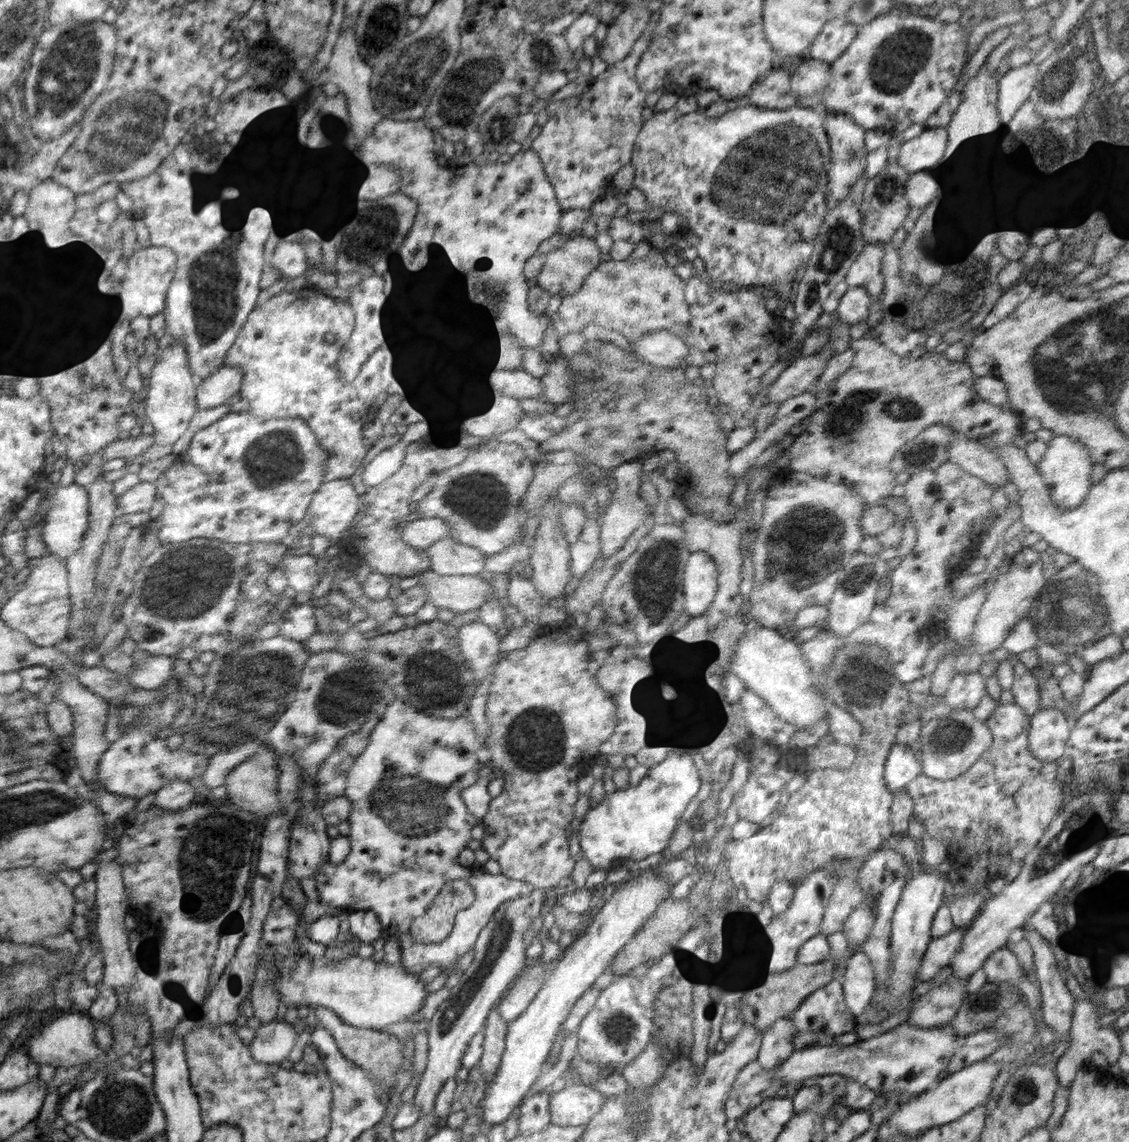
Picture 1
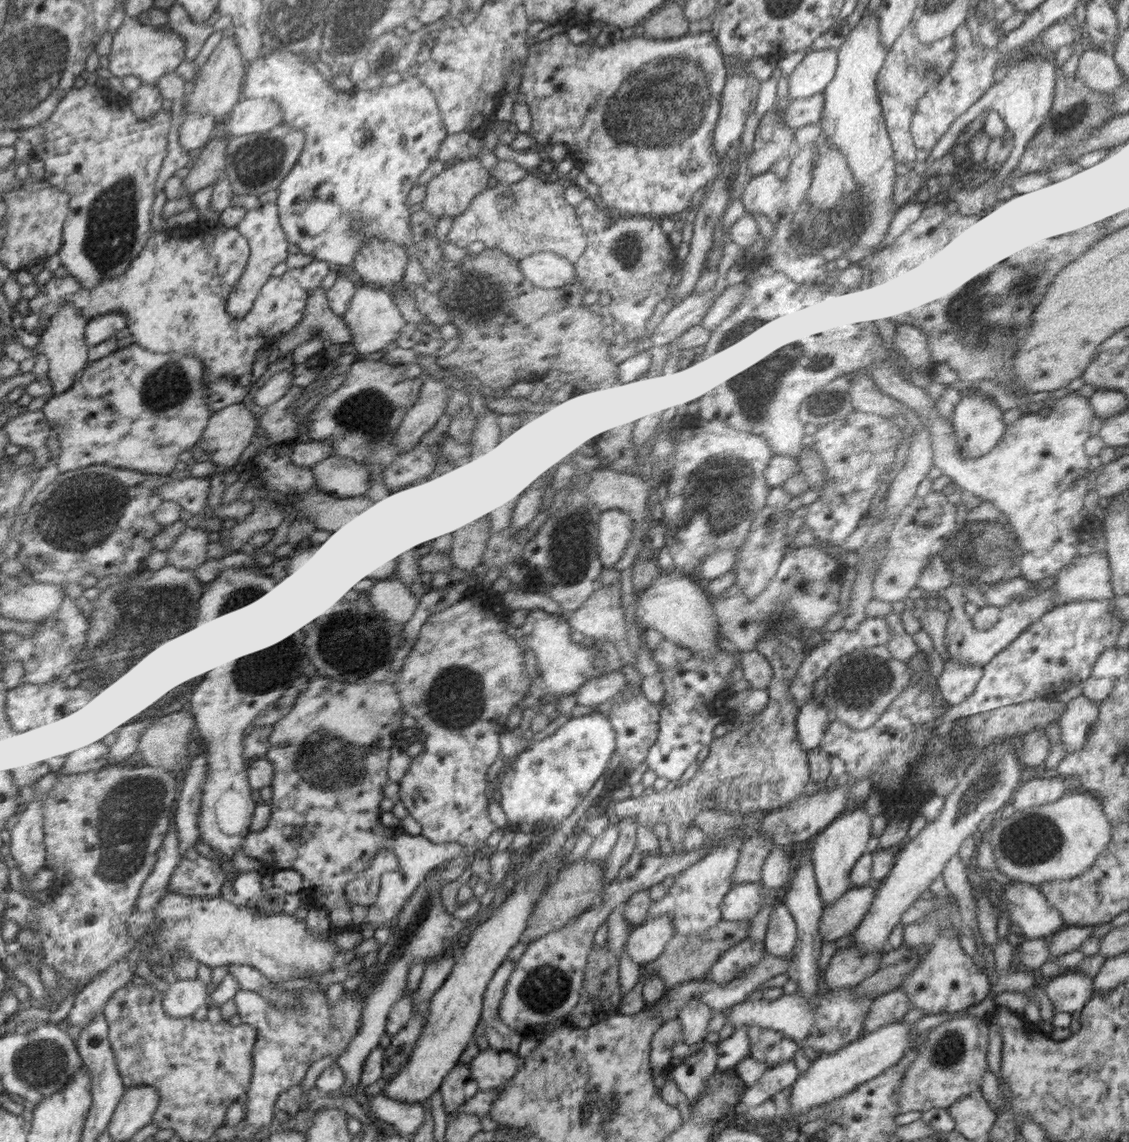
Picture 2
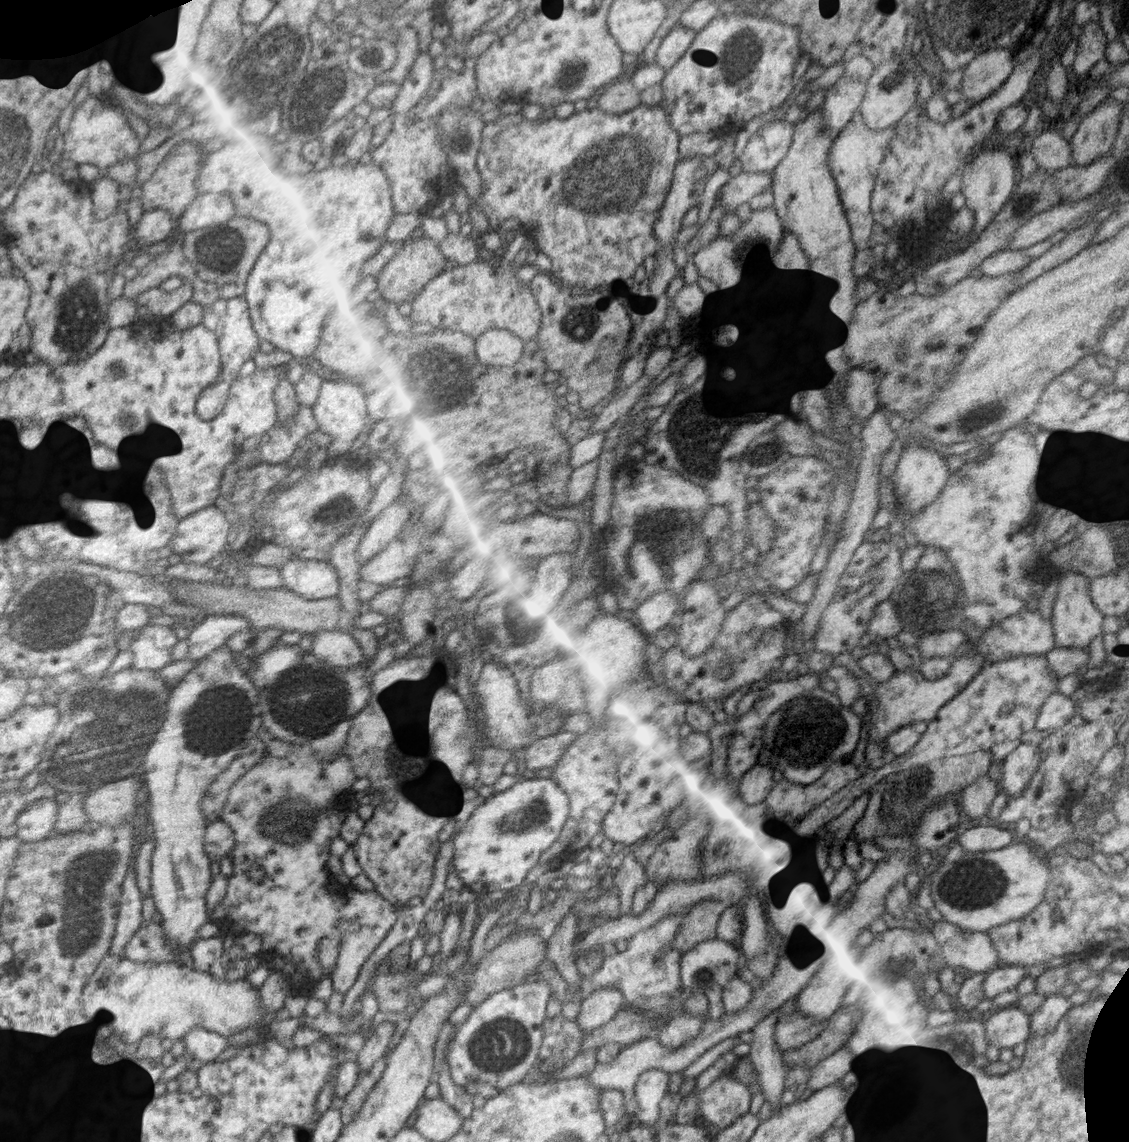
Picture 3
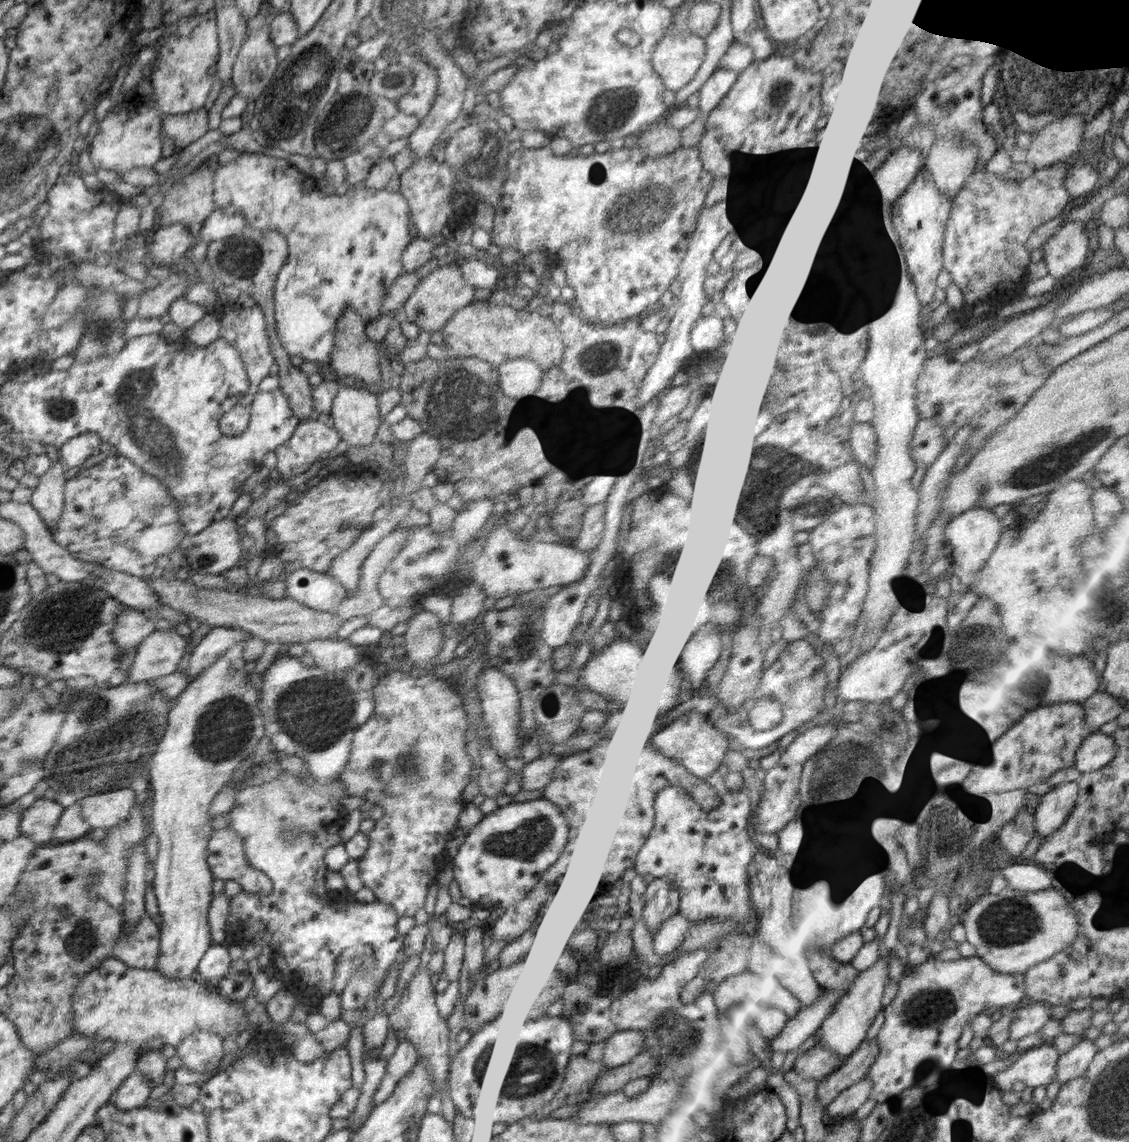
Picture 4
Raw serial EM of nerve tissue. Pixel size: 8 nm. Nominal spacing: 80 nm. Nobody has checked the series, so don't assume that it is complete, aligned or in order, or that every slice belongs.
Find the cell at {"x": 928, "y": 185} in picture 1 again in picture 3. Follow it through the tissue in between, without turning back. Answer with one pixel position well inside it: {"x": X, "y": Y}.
{"x": 743, "y": 187}

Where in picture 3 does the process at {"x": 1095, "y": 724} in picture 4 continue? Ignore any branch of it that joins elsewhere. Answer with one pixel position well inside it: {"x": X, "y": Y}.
{"x": 1062, "y": 662}

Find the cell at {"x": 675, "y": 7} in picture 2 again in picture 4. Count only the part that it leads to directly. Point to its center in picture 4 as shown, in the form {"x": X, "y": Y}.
{"x": 660, "y": 140}

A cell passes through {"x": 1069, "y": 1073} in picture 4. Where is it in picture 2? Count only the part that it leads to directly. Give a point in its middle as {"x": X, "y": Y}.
{"x": 1115, "y": 971}

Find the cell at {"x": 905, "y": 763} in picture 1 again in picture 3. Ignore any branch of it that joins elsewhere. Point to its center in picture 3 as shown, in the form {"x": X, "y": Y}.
{"x": 754, "y": 786}

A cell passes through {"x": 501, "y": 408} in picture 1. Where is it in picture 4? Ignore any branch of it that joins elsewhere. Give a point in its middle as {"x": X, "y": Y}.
{"x": 356, "y": 412}

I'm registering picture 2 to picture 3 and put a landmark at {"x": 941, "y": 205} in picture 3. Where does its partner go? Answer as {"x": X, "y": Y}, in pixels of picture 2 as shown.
{"x": 983, "y": 126}

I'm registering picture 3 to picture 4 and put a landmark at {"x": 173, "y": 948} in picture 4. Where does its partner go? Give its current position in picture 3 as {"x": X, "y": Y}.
{"x": 169, "y": 939}

